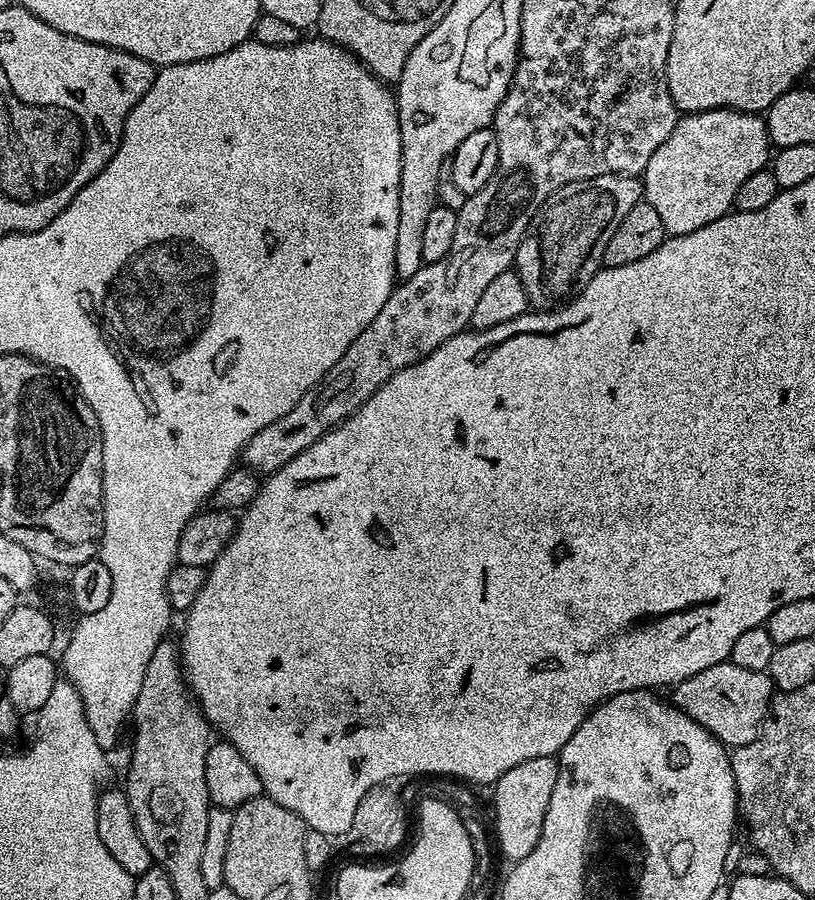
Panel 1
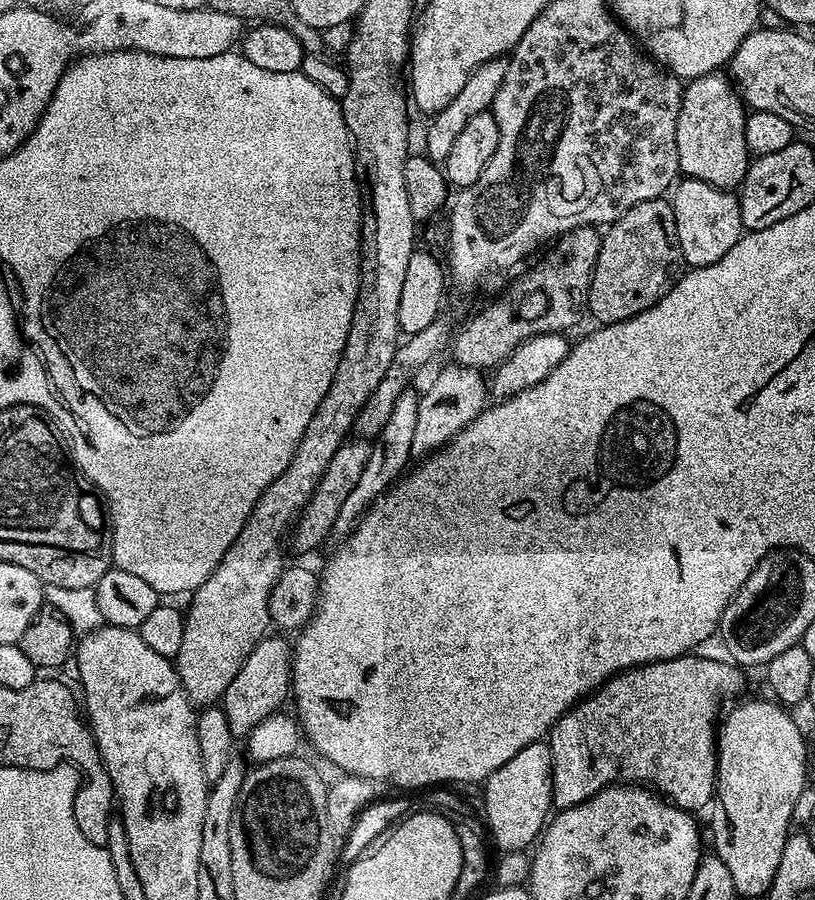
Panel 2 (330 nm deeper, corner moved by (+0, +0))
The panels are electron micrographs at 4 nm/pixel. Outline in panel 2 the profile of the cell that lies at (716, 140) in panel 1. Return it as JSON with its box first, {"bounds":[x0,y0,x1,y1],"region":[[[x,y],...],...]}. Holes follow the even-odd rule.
{"bounds":[670,178,746,269],"region":[[[684,178],[675,185],[670,203],[678,226],[678,246],[682,246],[682,258],[689,269],[718,262],[718,258],[722,258],[746,231],[735,191],[719,188],[710,182]]]}

